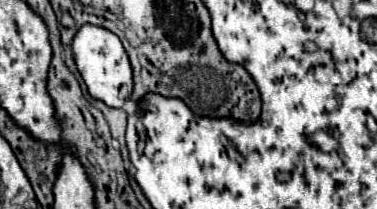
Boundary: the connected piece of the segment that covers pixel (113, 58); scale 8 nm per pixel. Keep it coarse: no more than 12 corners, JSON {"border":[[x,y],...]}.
{"border":[[85,24],[73,58],[91,98],[123,106],[133,72],[121,40]]}

